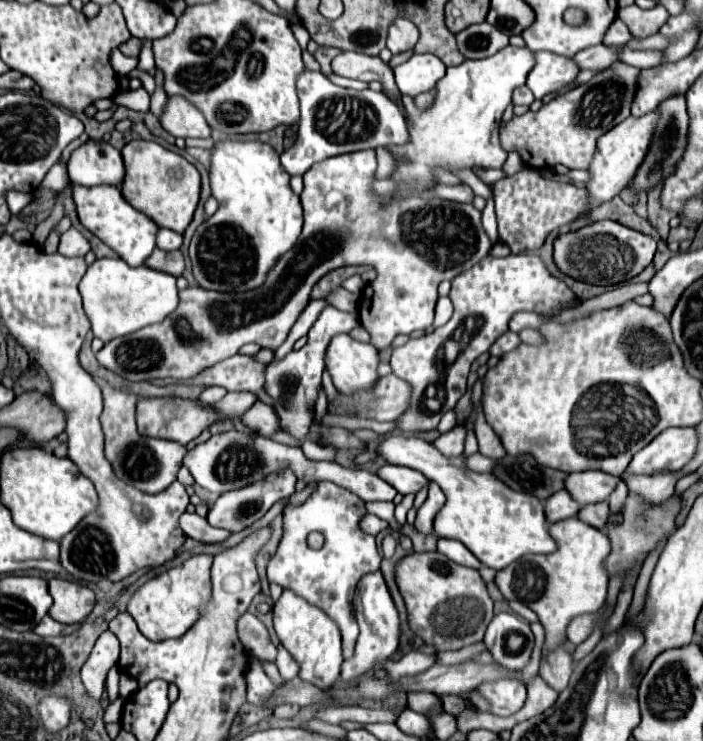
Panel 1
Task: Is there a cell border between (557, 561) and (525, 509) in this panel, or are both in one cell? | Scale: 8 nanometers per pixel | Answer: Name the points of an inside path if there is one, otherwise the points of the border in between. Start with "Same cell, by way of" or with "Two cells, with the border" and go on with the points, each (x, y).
Two cells, with the border (497, 571), (504, 570), (504, 568), (507, 568), (525, 555), (548, 555), (555, 552), (557, 550), (557, 542), (550, 536), (549, 524)

